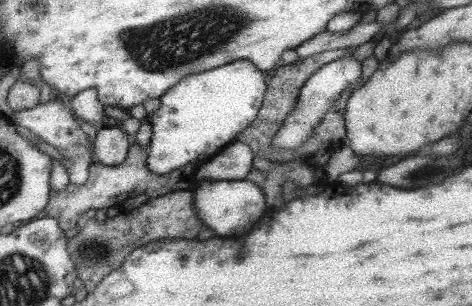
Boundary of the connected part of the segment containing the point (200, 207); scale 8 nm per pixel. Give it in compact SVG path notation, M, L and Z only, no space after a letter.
M195 180L190 190L192 191L194 213L197 214L199 222L217 236L245 234L251 228L251 224L255 224L253 220L259 220L261 214L268 210L261 189L250 181Z

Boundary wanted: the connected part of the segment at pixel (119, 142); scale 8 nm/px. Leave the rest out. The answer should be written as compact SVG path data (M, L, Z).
M100 125L92 143L93 161L105 166L119 166L126 160L131 142L131 137L119 127Z

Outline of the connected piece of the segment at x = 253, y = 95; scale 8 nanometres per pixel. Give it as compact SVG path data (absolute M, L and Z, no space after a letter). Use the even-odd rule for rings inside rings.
M239 58L236 59L235 62L230 62L230 64L206 70L203 74L191 74L190 76L191 78L180 80L177 85L172 86L171 89L167 90L165 94L162 94L162 96L158 98L160 100L160 105L157 107L157 110L146 113L145 117L149 121L151 129L151 138L149 139L149 146L146 150L146 167L147 170L150 170L153 174L167 174L178 168L182 168L182 166L186 164L207 160L219 153L225 145L229 145L231 141L236 140L237 134L241 133L242 130L254 120L255 114L258 114L258 110L261 108L263 94L266 94L263 74L261 74L258 67L256 67L254 63L249 62L248 59Z

